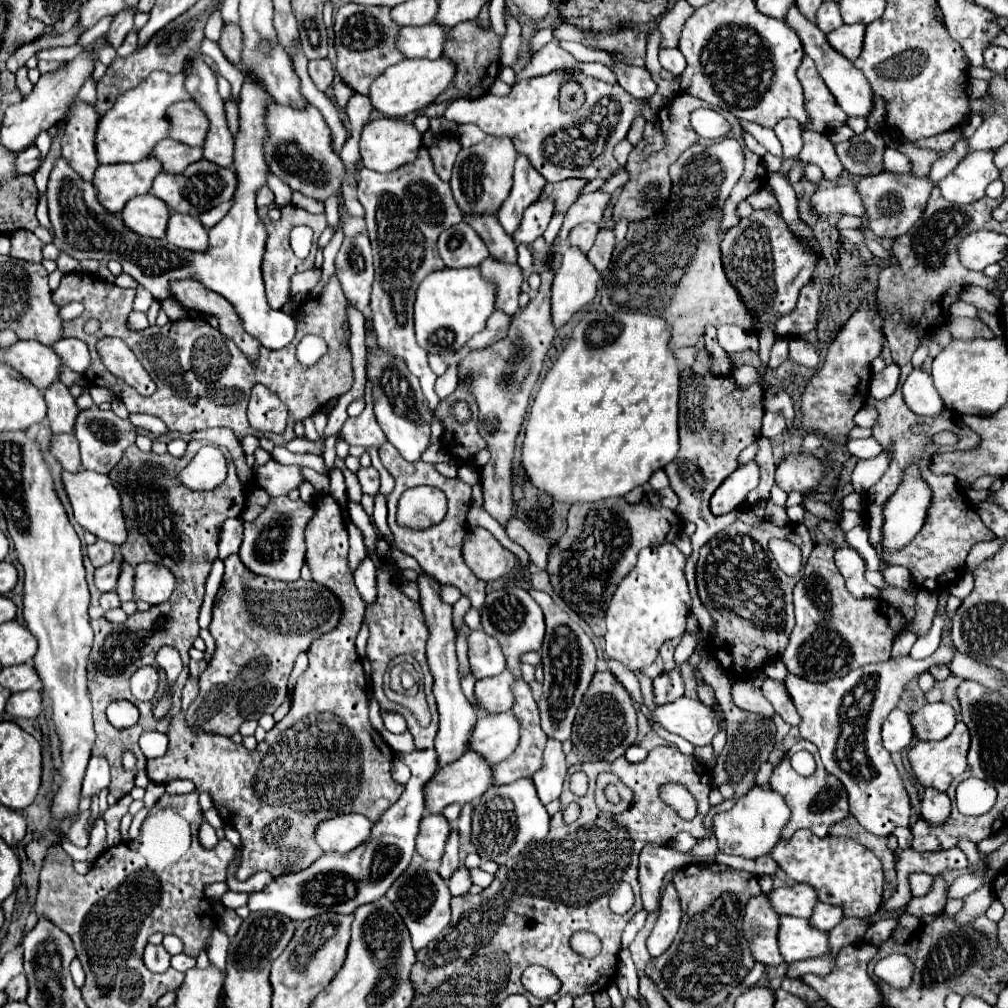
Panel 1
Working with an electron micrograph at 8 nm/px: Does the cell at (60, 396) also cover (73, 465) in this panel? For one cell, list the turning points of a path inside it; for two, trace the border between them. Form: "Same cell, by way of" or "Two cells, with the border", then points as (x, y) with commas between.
Two cells, with the border (53, 434), (73, 434)

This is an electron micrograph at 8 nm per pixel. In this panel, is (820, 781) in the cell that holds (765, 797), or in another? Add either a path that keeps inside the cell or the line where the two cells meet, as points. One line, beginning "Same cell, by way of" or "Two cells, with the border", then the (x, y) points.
Two cells, with the border (768, 785), (780, 793), (791, 811), (790, 818), (782, 829), (781, 838)

